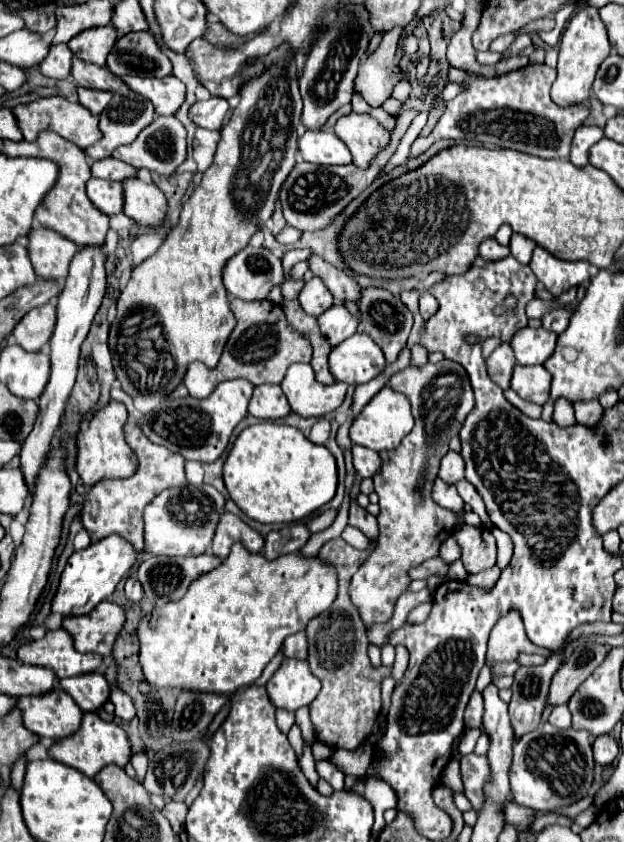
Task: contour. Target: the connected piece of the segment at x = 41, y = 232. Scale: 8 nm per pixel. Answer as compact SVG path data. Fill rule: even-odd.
M34 227L28 233L28 255L38 277L66 279L68 263L76 251L76 243L52 229Z

